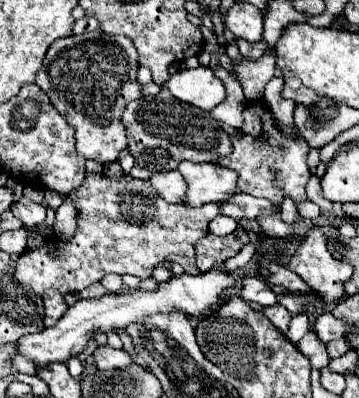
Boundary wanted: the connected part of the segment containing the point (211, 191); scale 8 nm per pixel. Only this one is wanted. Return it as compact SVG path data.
M181 161L177 171L187 183L183 203L187 207L201 207L205 203L229 201L235 195L237 173L213 163L191 163Z

